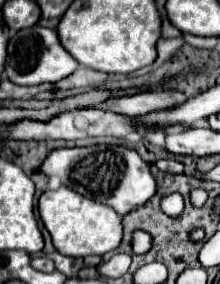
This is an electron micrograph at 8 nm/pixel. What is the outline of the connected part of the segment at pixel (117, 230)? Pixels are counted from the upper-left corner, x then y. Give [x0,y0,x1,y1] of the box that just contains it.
[38,186,122,256]

